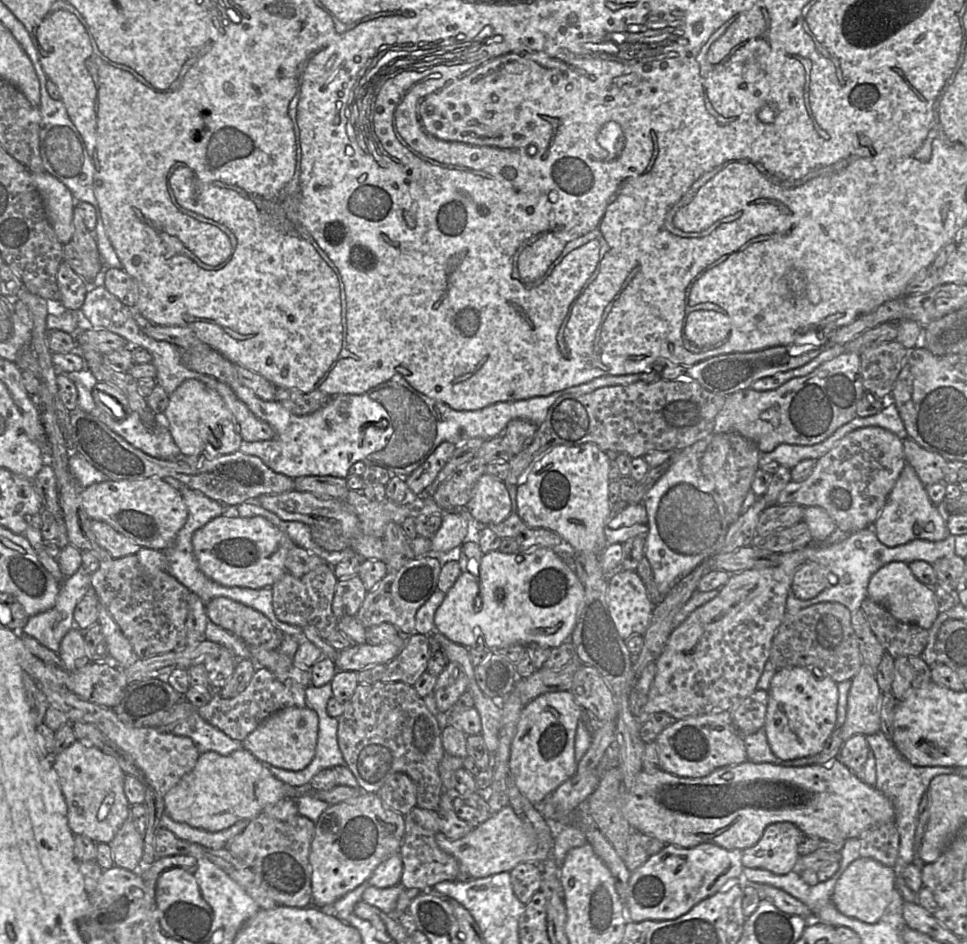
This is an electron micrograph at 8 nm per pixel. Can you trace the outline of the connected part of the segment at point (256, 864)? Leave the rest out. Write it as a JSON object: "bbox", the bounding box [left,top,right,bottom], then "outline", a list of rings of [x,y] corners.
{"bbox":[225,812,315,908],"outline":[[[261,812],[225,848],[254,873],[261,887],[277,905],[307,908],[312,905],[309,854],[315,825],[300,815],[281,821]]]}

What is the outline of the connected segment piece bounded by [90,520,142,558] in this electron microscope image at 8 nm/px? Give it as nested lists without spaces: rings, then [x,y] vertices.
[[[91,520],[90,528],[98,544],[113,558],[134,555],[142,548],[105,522]]]

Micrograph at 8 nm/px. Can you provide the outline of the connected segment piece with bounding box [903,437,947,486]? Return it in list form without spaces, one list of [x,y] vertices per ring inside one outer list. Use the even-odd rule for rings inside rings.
[[[910,437],[903,439],[903,450],[906,462],[914,468],[925,486],[943,481],[947,465],[944,457],[928,451]]]

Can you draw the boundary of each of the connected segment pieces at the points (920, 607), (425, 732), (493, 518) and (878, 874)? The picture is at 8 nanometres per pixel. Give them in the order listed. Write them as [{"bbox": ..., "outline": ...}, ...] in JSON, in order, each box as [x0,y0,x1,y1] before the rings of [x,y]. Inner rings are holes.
[{"bbox":[867,561,939,630],"outline":[[[901,561],[890,562],[877,570],[869,581],[867,595],[884,606],[897,620],[916,624],[926,630],[931,628],[939,614],[934,589],[920,582],[909,565]]]},{"bbox":[338,682,444,810],"outline":[[[403,682],[359,684],[352,697],[344,702],[343,714],[338,719],[338,744],[346,766],[355,776],[363,792],[377,793],[389,777],[397,772],[407,774],[416,787],[417,807],[435,810],[439,806],[443,785],[439,764],[444,755],[438,722],[426,707],[413,686]]]},{"bbox":[465,473,511,526],"outline":[[[484,473],[477,481],[465,509],[481,526],[496,525],[511,514],[511,499],[506,484]]]},{"bbox":[832,858,895,924],"outline":[[[859,858],[853,861],[837,880],[832,894],[832,902],[837,910],[845,916],[874,924],[882,918],[892,900],[895,888],[893,868],[872,858]]]}]

